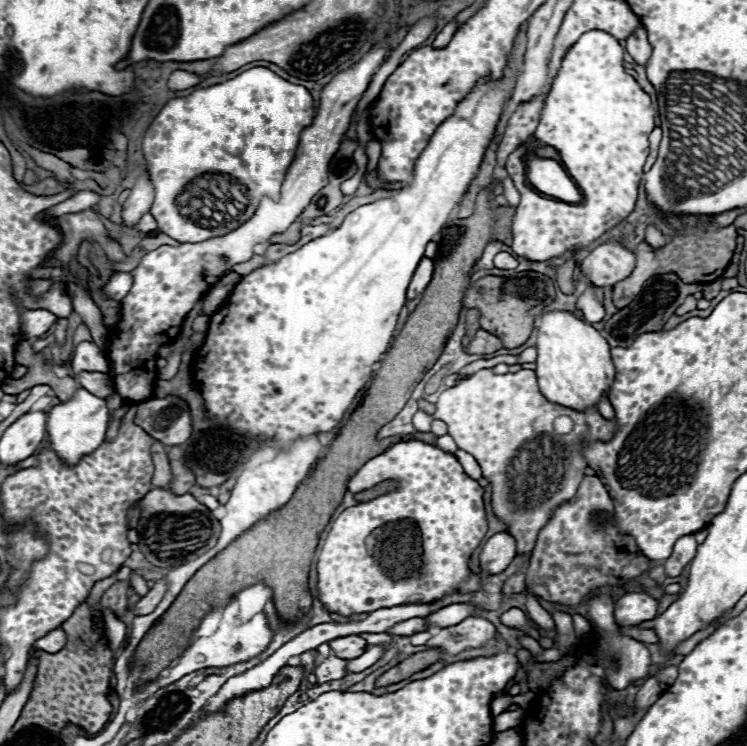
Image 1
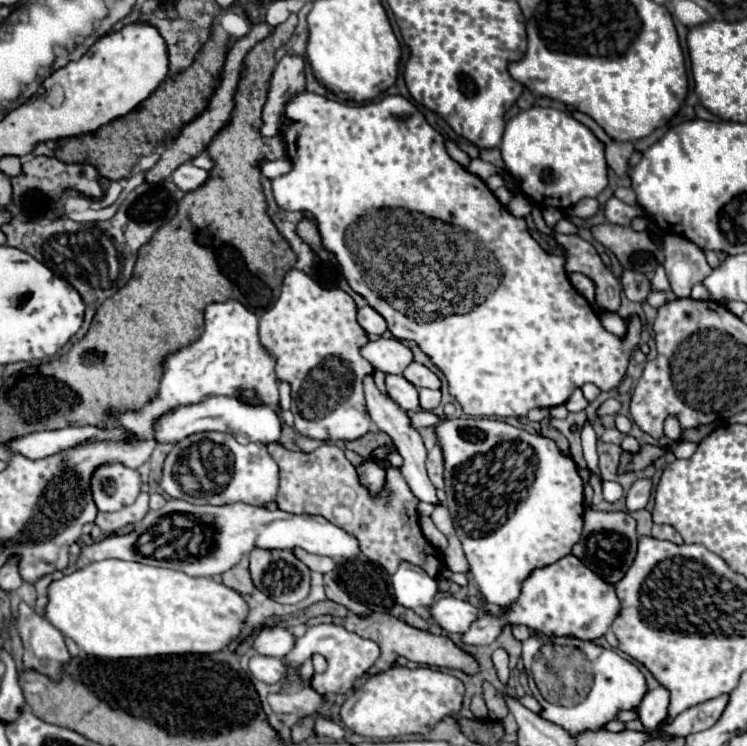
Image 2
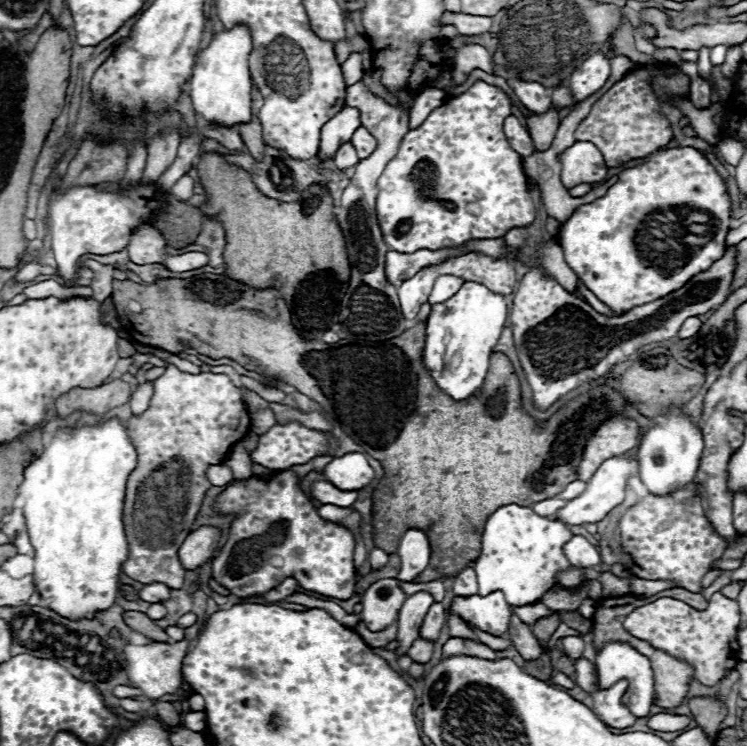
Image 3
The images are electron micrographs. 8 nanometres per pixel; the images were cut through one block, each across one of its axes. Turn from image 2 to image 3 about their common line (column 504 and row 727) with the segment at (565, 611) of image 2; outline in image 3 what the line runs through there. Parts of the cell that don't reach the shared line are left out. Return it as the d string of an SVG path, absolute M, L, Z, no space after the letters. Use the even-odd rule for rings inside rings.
M618 680L610 688L598 688L592 692L592 712L612 728L628 728L636 722L636 718L630 714L630 710L622 704L622 696L626 694L628 682Z

